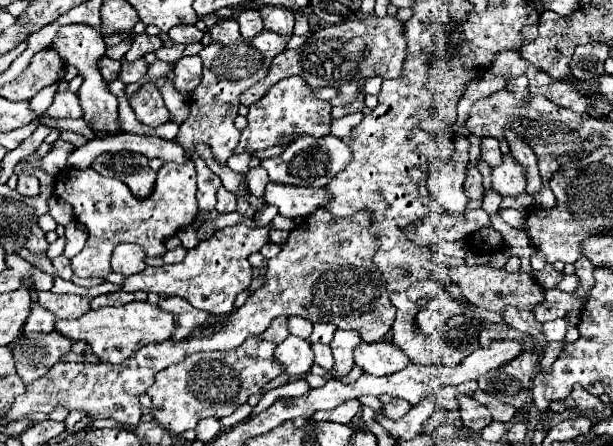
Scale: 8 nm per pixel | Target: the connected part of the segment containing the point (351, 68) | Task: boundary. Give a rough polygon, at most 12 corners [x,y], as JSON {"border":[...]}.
{"border":[[397,16],[355,18],[283,50],[241,94],[251,106],[297,74],[311,88],[399,78]]}

